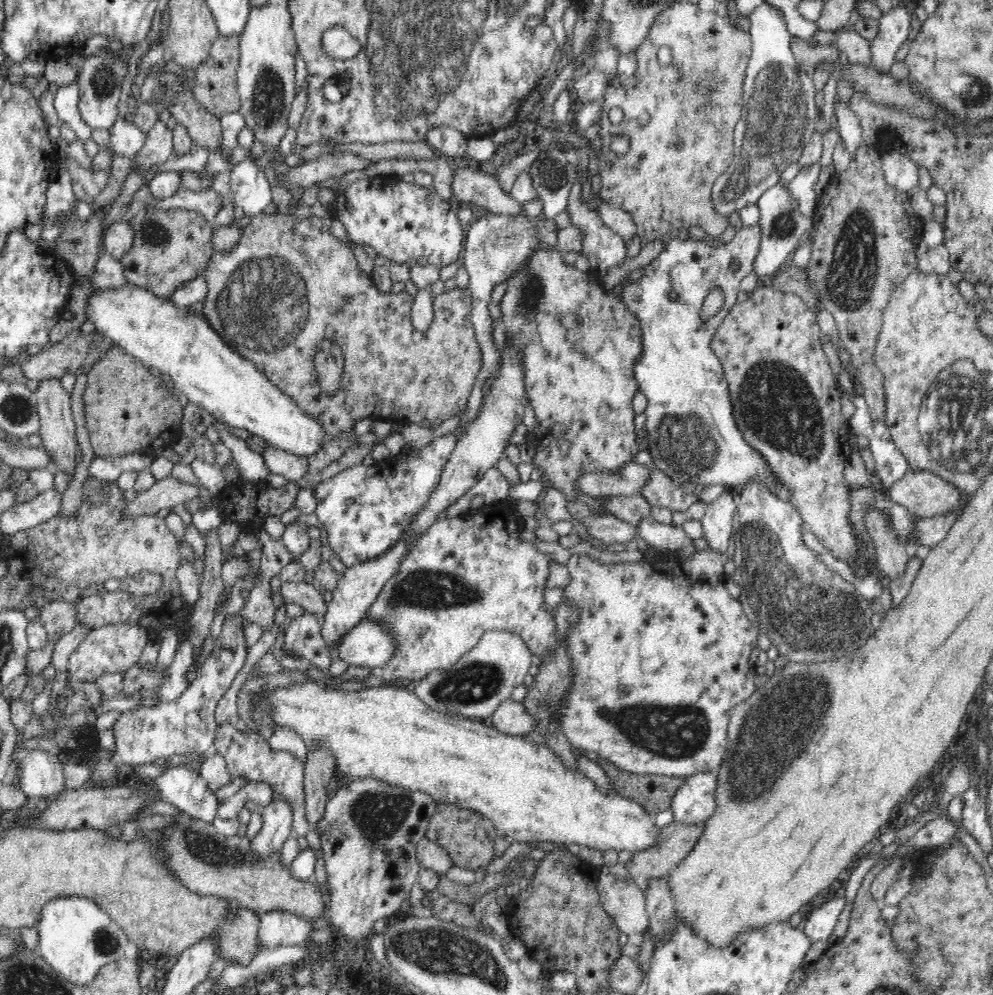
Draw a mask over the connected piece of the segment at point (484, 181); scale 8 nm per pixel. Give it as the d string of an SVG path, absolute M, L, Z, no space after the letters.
M475 165L455 170L452 189L463 205L476 204L497 217L524 216L523 204L502 189L496 176L479 170Z

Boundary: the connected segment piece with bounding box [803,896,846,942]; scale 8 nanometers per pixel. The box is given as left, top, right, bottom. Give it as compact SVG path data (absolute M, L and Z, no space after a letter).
M837 896L836 900L828 900L826 904L820 905L820 908L813 910L811 919L806 920L803 933L811 942L828 940L832 930L834 930L833 925L837 922L845 905L844 896Z

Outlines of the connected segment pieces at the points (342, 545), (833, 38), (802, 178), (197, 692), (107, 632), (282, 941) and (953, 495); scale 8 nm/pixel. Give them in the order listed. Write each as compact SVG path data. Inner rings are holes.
M450 432L416 448L407 446L398 456L375 462L374 466L360 464L346 468L315 486L316 516L326 532L328 546L342 564L350 568L380 559L384 552L391 551L394 544L403 540L404 532L439 484L456 441Z
M846 25L843 31L838 34L830 34L828 42L834 42L838 48L846 54L847 62L851 64L863 64L870 66L872 53L870 53L871 41L856 33L852 26Z
M810 164L804 167L787 184L788 195L791 200L797 204L800 214L813 219L816 208L816 194L814 193L814 184L820 176L820 164Z
M229 614L226 619L224 620L224 624L222 626L221 632L219 636L214 640L214 646L212 646L212 652L216 652L219 650L219 657L217 660L210 660L208 654L208 658L204 660L201 667L201 672L190 684L189 687L184 690L184 694L182 696L179 696L178 698L175 698L174 700L164 702L161 705L155 706L155 707L140 707L138 709L132 709L131 711L122 712L119 719L114 723L114 736L116 739L116 752L117 756L120 757L121 761L127 764L128 766L140 766L140 764L152 764L152 762L156 762L157 758L160 757L170 757L174 754L204 754L207 751L213 750L214 744L213 740L215 739L215 732L216 732L216 725L214 722L214 718L216 718L216 705L218 704L218 701L222 698L226 690L228 690L230 684L232 684L232 681L234 678L236 678L236 674L238 674L238 671L244 666L244 662L246 662L246 643L244 640L244 627L242 627L243 618L240 616L233 617L231 614Z
M112 624L91 630L79 646L70 654L67 671L77 680L92 681L98 676L124 674L136 665L146 646L145 634L140 626Z
M271 910L261 915L260 932L258 932L261 946L307 946L313 942L309 940L312 930L311 922L305 921L295 913L285 910Z
M912 470L886 490L892 502L916 517L928 518L962 508L965 491L929 471Z

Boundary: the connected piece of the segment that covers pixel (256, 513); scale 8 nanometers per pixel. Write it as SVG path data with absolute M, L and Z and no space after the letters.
M240 480L236 483L228 483L223 493L220 493L219 500L210 500L209 502L200 501L196 496L187 504L187 509L193 512L194 509L208 509L217 507L220 510L222 520L234 519L240 523L241 530L244 530L247 535L256 534L263 527L264 518L270 515L282 515L288 512L290 508L295 508L295 500L300 486L294 481L288 481L287 484L280 488L268 486L265 482L254 484L244 483Z

